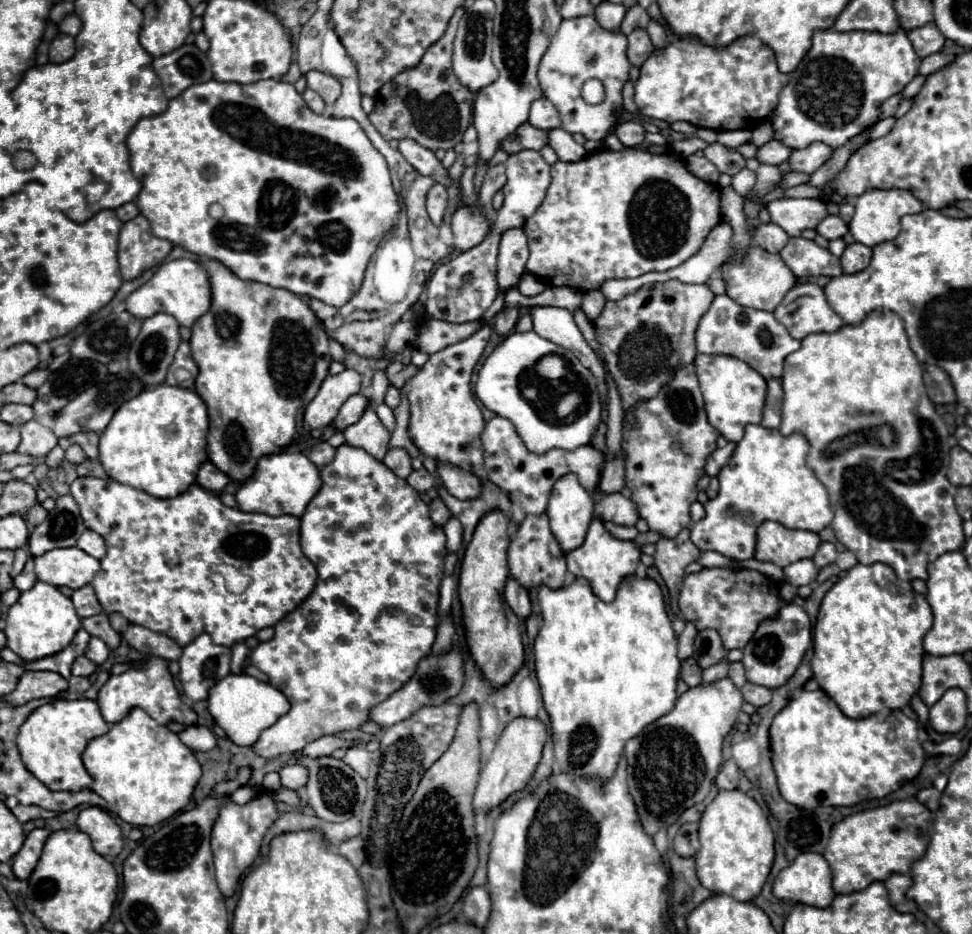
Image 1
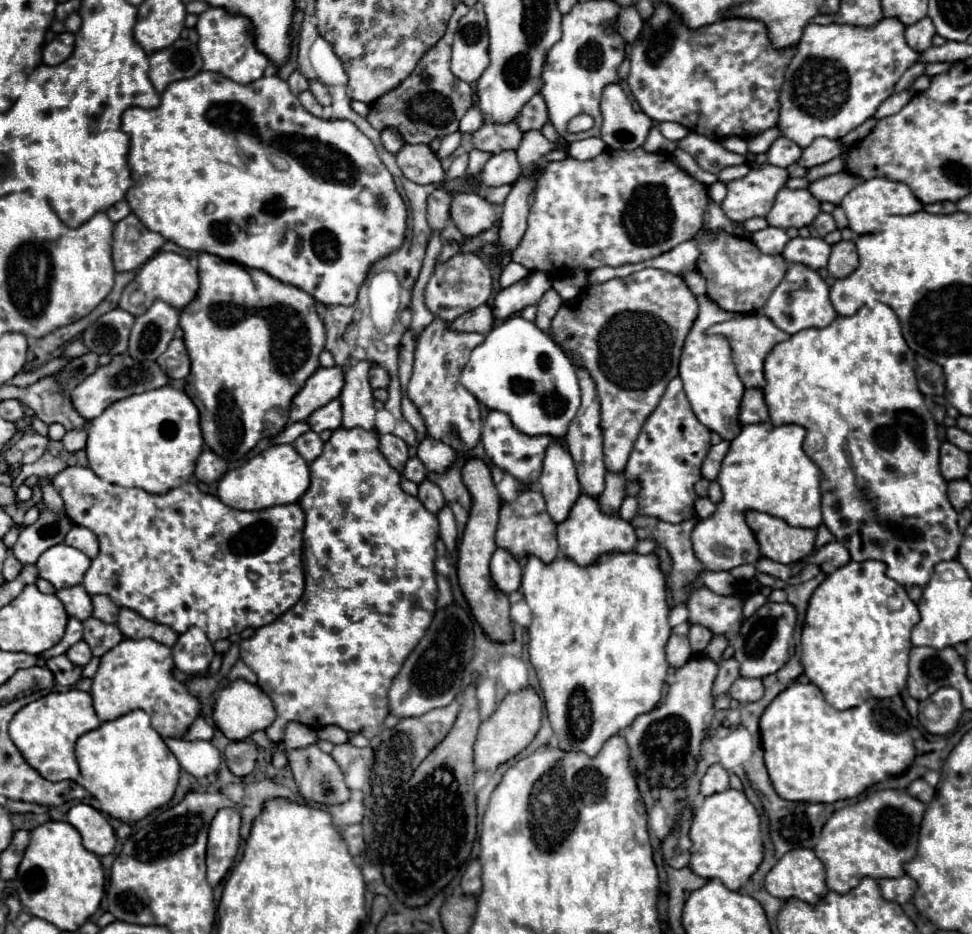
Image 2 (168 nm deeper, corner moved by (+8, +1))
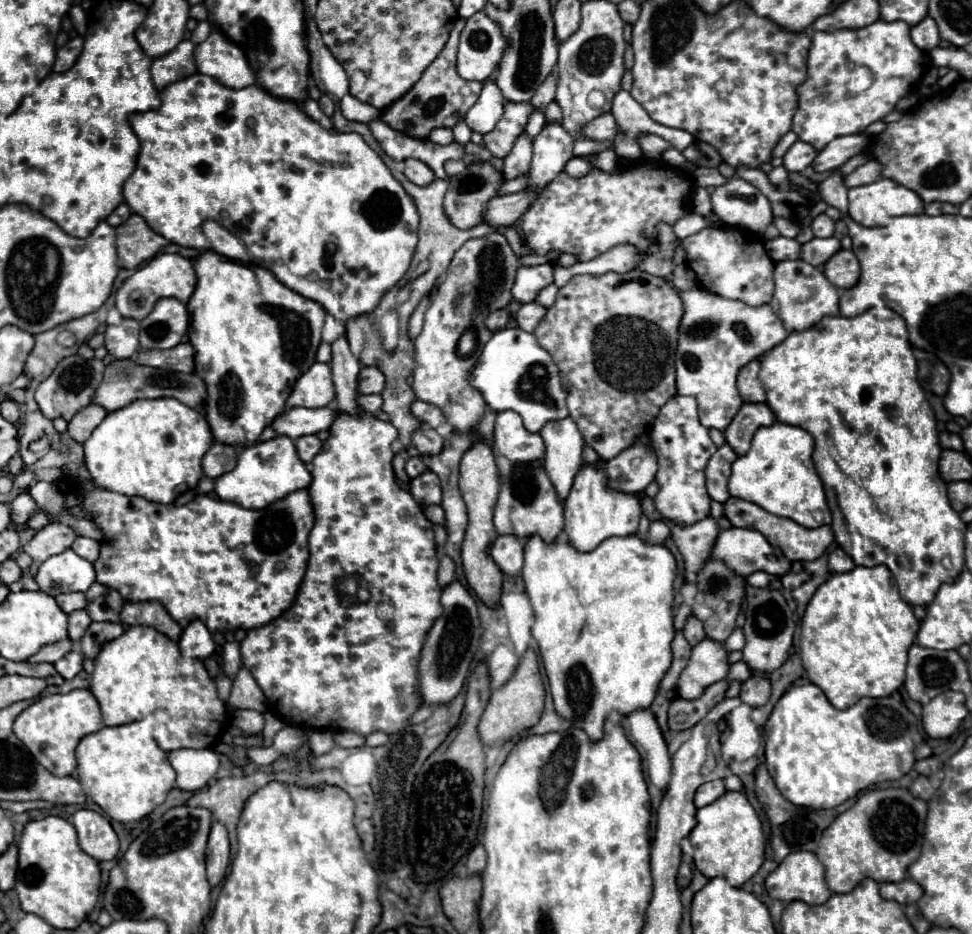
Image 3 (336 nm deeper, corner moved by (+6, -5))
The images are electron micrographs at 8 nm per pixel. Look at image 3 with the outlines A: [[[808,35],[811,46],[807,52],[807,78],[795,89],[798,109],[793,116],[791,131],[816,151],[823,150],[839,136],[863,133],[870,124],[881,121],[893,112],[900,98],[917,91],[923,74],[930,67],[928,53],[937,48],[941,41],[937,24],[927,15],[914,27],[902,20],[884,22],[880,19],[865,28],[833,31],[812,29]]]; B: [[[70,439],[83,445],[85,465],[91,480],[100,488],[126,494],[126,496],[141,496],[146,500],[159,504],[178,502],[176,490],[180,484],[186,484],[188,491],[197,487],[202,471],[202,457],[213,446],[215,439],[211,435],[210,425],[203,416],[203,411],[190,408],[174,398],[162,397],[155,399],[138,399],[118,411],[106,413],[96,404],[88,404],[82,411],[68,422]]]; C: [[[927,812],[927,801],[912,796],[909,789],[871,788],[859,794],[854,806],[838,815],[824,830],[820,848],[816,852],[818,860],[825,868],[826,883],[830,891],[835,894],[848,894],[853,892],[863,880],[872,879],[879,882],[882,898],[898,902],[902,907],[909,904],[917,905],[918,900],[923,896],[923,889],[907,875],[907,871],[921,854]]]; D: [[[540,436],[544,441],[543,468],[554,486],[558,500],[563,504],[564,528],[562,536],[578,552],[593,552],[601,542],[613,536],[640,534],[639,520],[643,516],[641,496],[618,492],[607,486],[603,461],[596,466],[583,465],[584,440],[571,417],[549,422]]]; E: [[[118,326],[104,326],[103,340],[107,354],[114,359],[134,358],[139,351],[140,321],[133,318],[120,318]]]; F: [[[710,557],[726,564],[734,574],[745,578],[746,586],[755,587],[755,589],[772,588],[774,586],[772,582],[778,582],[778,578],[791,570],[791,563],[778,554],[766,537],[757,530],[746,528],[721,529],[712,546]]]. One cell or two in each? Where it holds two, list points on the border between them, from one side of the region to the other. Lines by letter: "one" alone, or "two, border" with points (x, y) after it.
A: two, border (911, 27), (911, 40), (927, 54)
B: two, border (106, 413), (94, 429), (83, 444)
C: two, border (908, 876), (900, 881), (879, 883)
D: two, border (583, 465), (575, 474), (563, 504)
E: one
F: two, border (778, 577), (773, 573), (759, 570), (750, 573), (745, 578)

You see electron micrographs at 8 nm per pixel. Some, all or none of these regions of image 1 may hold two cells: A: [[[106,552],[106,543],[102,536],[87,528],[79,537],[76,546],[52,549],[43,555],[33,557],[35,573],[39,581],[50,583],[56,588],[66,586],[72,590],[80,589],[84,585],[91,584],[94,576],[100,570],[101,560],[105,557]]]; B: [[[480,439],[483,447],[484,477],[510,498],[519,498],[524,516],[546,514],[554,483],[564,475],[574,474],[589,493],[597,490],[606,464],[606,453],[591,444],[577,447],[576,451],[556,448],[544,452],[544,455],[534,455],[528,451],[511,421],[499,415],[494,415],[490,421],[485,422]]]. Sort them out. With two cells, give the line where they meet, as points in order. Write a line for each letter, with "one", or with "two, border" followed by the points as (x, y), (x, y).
A: two, border (75, 546), (88, 553), (100, 560)
B: one

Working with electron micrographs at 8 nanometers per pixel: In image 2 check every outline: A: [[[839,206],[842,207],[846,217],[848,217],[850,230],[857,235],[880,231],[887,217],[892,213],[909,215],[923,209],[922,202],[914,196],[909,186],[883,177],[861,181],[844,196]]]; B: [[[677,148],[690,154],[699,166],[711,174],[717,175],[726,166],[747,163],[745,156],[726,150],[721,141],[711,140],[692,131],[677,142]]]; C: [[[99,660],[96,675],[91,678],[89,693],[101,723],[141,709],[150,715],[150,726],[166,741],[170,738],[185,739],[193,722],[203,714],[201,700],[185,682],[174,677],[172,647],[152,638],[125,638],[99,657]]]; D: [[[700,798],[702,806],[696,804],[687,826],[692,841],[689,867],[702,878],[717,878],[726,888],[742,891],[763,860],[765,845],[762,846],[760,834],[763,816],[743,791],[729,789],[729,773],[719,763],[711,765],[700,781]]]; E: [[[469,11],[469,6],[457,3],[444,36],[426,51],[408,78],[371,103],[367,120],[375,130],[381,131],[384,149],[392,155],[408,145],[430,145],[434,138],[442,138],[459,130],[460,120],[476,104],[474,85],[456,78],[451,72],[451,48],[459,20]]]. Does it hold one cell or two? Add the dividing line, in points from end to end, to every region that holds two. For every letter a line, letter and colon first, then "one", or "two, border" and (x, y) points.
A: one
B: one
C: one
D: two, border (729, 789), (724, 789), (701, 798)
E: two, border (380, 130), (385, 127), (394, 128), (405, 143)

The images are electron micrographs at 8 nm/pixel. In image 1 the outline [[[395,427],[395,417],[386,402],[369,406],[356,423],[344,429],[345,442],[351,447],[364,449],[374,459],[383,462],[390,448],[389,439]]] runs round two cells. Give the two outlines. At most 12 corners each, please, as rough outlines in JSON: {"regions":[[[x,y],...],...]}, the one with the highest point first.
{"regions":[[[386,405],[372,406],[382,424],[389,432],[395,427],[392,408]],[[373,406],[344,429],[345,442],[383,462],[391,432]]]}

